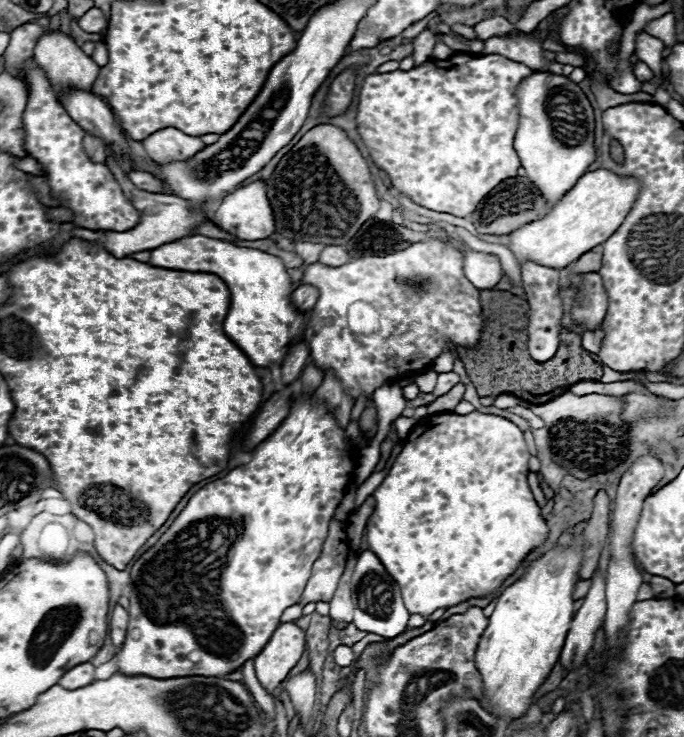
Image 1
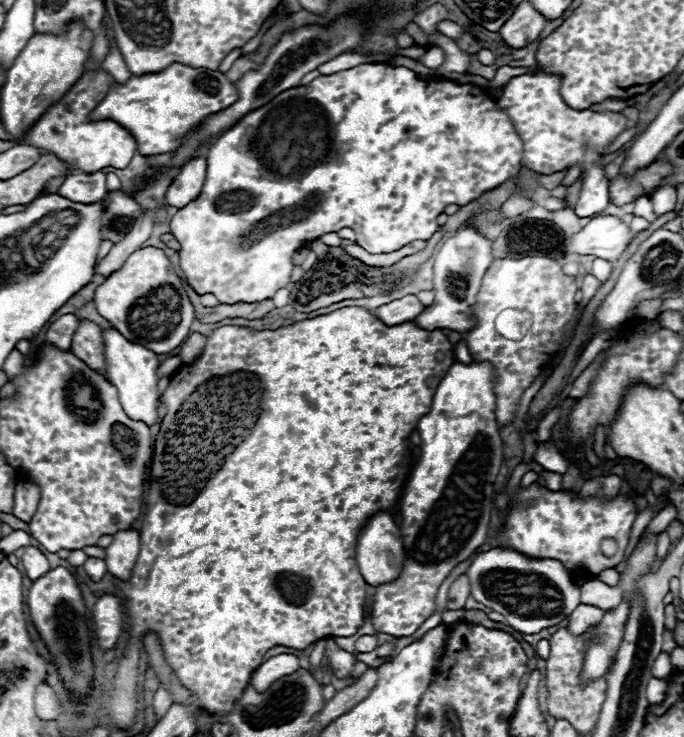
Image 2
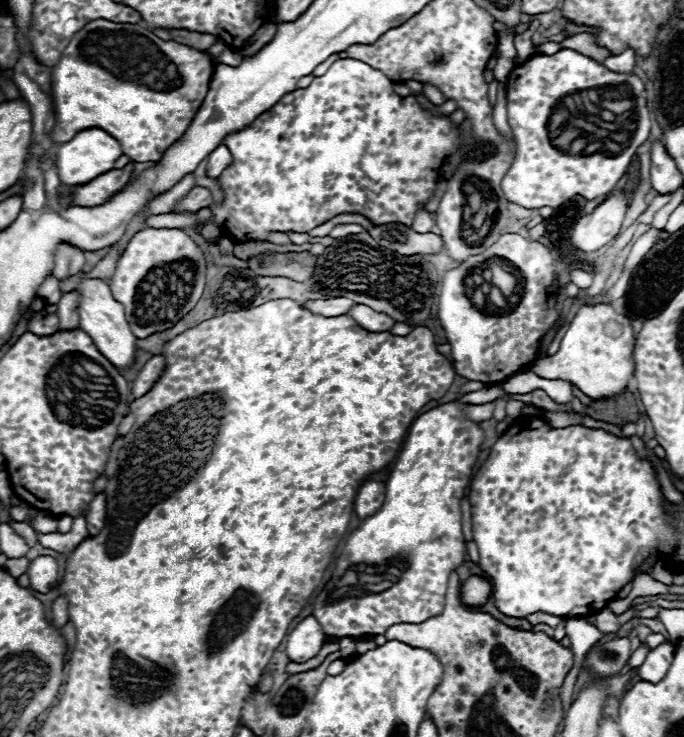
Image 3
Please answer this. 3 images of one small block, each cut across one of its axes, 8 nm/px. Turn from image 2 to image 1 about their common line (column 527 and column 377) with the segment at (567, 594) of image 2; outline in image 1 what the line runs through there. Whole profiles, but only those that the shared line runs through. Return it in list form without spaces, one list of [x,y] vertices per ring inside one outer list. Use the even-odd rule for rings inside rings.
[[[364,550],[356,562],[354,574],[352,574],[352,590],[354,590],[354,600],[356,600],[356,610],[354,610],[354,626],[364,632],[380,634],[384,638],[394,638],[404,632],[410,612],[404,608],[400,588],[394,582],[394,578],[386,572],[378,556],[370,550]]]

